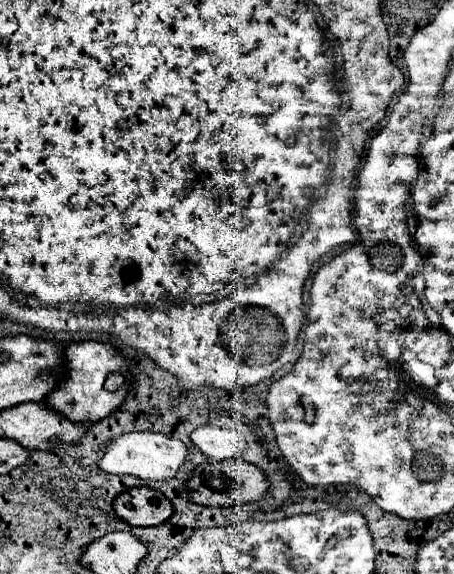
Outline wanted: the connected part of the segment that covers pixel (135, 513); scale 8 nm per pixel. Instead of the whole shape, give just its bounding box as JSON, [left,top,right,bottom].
[113,486,173,526]

